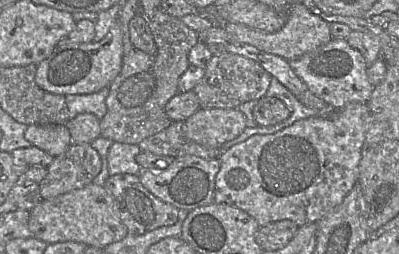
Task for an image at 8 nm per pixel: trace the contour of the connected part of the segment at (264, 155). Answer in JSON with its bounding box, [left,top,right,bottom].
[214,103,368,227]

